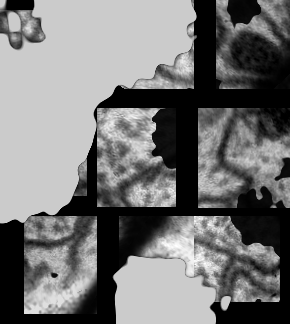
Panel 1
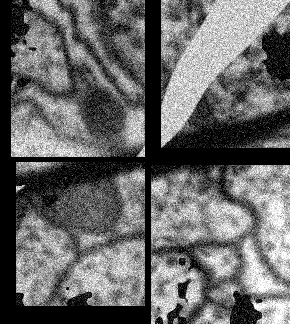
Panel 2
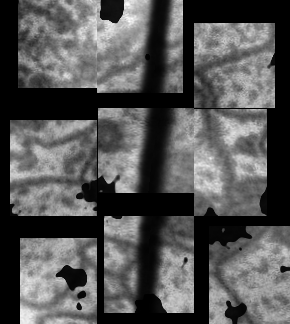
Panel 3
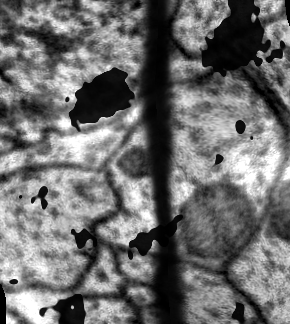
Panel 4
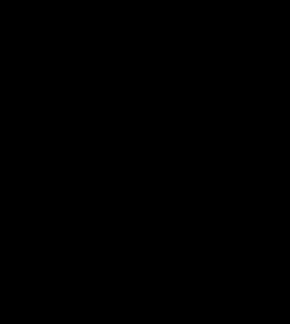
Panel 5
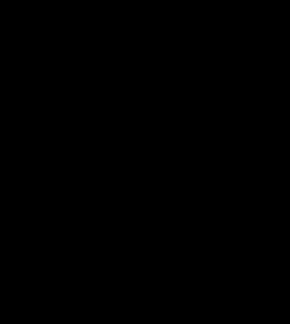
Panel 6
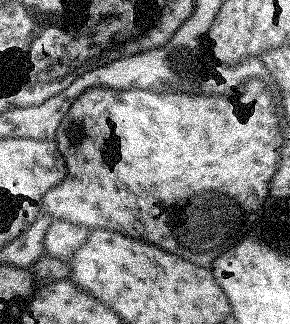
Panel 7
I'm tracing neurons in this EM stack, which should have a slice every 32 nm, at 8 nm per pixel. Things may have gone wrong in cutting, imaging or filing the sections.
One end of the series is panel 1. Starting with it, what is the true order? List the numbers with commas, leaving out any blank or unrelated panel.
1, 3, 4, 7, 2

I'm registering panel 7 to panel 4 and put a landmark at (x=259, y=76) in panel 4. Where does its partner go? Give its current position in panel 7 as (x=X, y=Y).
(x=277, y=90)

